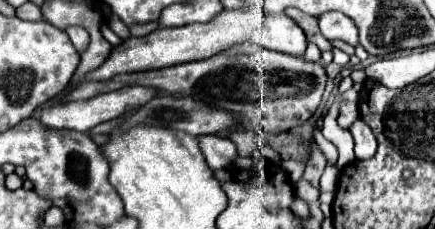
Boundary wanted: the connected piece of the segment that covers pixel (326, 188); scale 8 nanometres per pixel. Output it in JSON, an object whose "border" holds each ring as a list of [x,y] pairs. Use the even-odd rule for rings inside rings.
{"border":[[[327,163],[325,171],[320,179],[320,202],[334,202],[338,179],[339,170],[337,167]]]}

